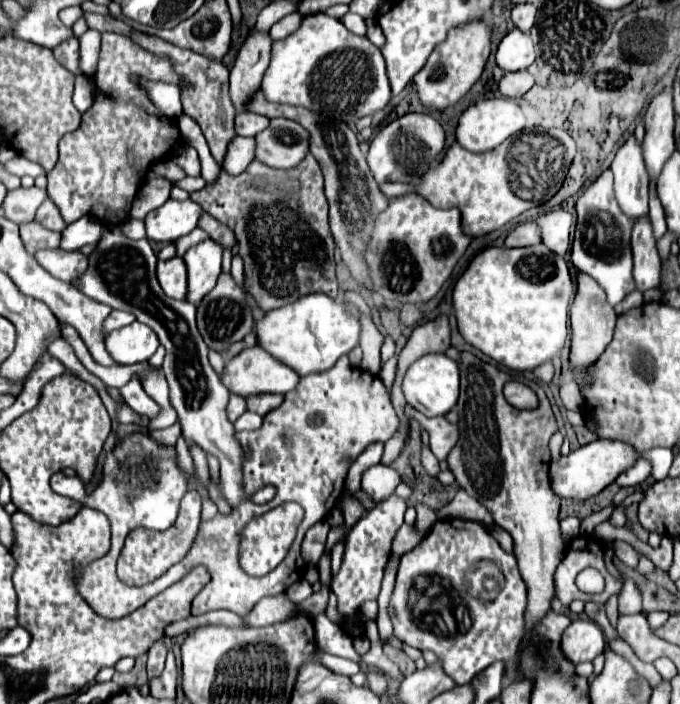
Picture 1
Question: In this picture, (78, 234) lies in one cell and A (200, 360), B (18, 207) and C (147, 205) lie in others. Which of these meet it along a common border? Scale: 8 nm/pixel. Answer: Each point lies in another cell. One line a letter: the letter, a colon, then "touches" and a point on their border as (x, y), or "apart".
A: touches (101, 235)
B: apart
C: apart

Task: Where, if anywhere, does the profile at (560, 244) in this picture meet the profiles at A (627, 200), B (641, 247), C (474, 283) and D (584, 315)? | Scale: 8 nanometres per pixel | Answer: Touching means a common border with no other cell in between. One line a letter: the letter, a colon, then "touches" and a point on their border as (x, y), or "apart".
A: apart
B: apart
C: touches (551, 250)
D: apart

